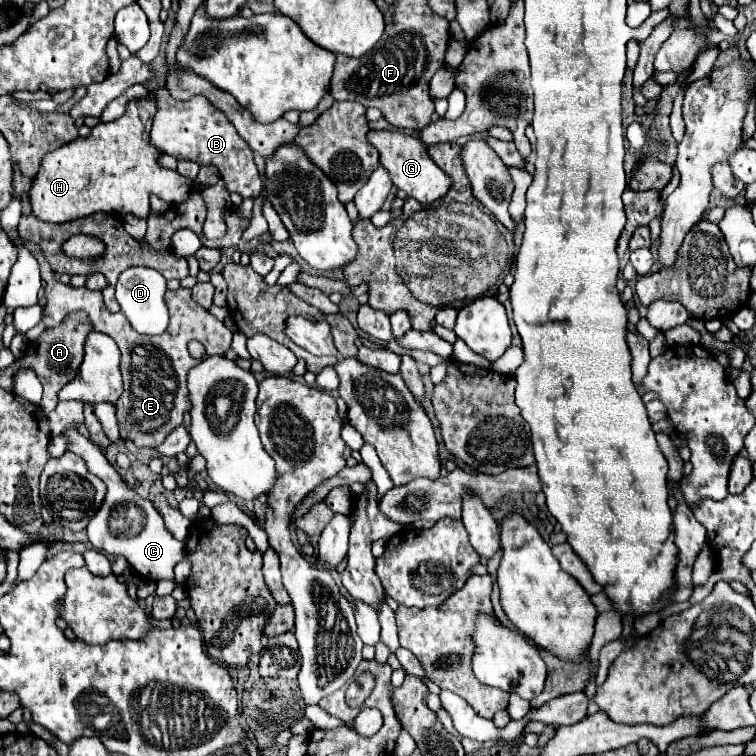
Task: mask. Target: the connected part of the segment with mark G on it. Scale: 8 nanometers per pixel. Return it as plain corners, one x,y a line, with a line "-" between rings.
371,130
367,138
377,148
379,162
389,170
395,188
403,190
421,204
431,204
435,200
441,200
449,192
451,178
433,162
433,158
427,154
427,146
419,142
415,136
391,130

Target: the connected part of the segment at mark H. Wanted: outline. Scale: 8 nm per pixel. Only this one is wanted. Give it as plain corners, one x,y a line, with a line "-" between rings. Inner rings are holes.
149,90
145,98
131,100
125,114
117,120
105,124
99,122
89,136
77,136
73,142
49,152
43,158
41,170
29,192
31,212
39,220
55,224
96,212
115,217
133,214
138,218
147,218
151,212
151,195
170,205
186,201
191,194
193,180
161,166
159,156
163,152
151,144
149,130
155,112
155,94

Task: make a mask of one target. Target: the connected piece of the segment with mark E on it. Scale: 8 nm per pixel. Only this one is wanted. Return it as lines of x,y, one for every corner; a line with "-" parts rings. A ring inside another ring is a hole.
19,238
19,244
25,246
37,260
41,266
41,278
45,280
45,306
43,306
43,318
41,322
31,328
27,332
29,340
35,340
45,328
57,326
63,322
63,318
69,312
75,310
85,310
93,330
109,334
123,358
121,358
121,372
123,372
123,394
117,400
117,422
119,422
119,432
123,440
131,440
137,448
155,448
159,444
163,444
163,440
167,438
169,432
173,432
181,422
183,422
183,412
187,412
191,408
189,404
189,390
187,390
187,372
189,368
193,368
199,360
191,358
187,344
191,340
199,340
201,344
205,344
207,354
225,354
231,348
231,338
233,332
225,326
201,326
201,310
203,306
197,306
197,302
193,302
191,298
191,290
189,288
179,288
179,290
167,290
165,292
165,302
169,306
169,326
163,334
159,336
147,336
147,334
137,334
131,326
129,320
125,318
125,314
117,312
109,312
103,304
103,296
101,292
91,292
89,288
81,286
75,288
71,284
63,284
57,274
51,270
47,258
43,256
41,248
33,242
27,242
23,238

